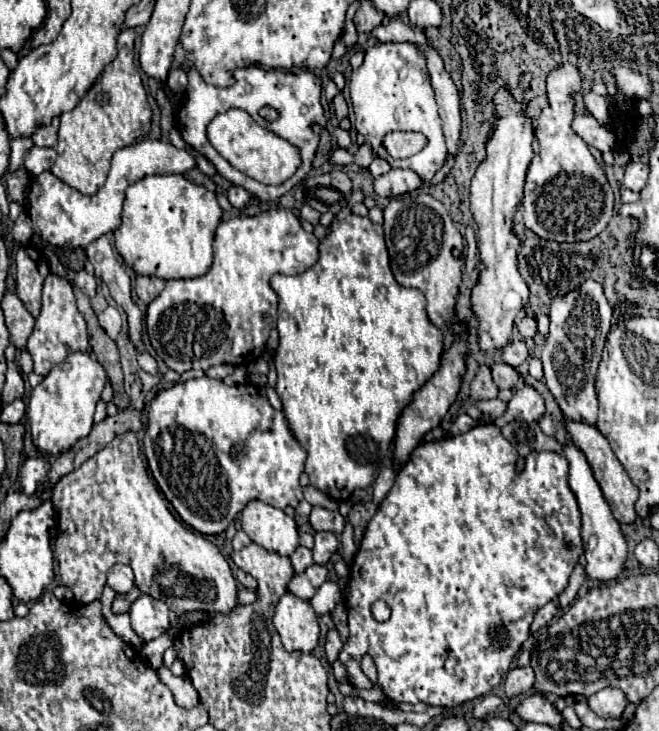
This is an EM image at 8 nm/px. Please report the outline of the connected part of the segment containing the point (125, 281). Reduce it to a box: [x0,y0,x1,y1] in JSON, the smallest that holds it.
[87,236,143,350]

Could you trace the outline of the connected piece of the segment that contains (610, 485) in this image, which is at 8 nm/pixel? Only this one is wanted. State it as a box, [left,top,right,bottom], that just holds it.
[563,418,639,524]

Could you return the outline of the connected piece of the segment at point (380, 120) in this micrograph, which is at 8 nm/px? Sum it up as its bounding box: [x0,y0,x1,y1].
[351,42,447,182]

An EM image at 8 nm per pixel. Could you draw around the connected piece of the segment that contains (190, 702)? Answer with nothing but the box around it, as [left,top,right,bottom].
[157,666,199,708]

